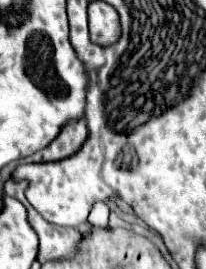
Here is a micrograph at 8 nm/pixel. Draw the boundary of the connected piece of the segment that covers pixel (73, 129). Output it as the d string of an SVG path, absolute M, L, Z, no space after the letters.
M84 119L76 123L68 123L62 129L62 133L48 147L44 147L44 151L38 151L40 161L62 161L66 157L72 157L76 151L80 151L86 137L88 137L88 129Z

